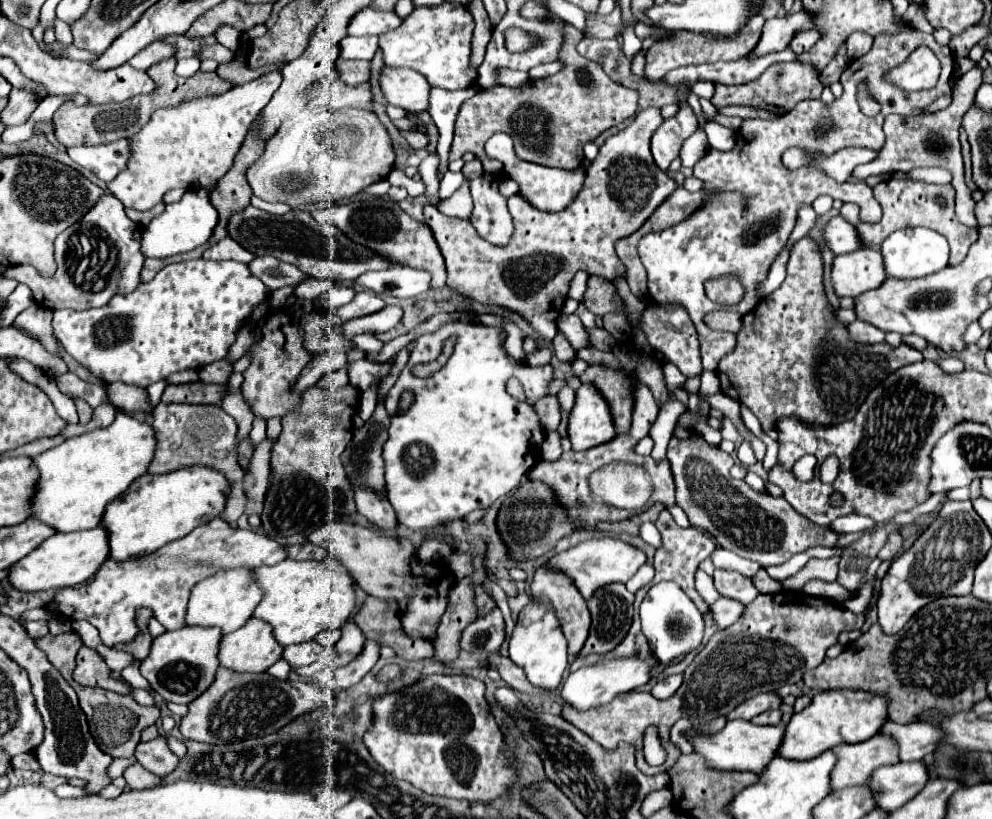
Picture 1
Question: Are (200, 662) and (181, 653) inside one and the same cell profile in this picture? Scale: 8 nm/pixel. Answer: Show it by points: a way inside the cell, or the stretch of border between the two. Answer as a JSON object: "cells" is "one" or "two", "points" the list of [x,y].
{"cells":"one","points":[[191,658]]}

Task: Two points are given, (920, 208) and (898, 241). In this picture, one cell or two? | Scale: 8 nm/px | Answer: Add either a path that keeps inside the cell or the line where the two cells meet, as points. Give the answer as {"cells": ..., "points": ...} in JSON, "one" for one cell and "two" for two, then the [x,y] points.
{"cells":"two","points":[[879,248],[897,230],[904,230],[908,227],[930,228],[944,236],[949,243],[950,256],[948,265]]}

